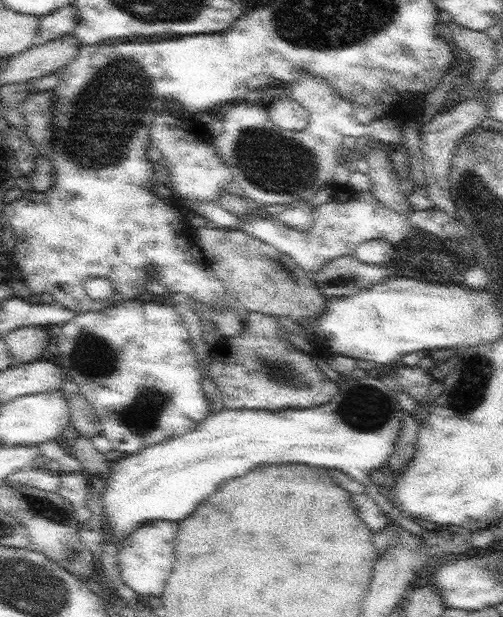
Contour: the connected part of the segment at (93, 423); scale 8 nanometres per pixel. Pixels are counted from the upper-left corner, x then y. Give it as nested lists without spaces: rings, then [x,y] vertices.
[[[72,393],[67,395],[66,401],[68,401],[68,407],[70,407],[70,429],[78,431],[81,436],[88,439],[102,433],[94,408],[82,394]]]

